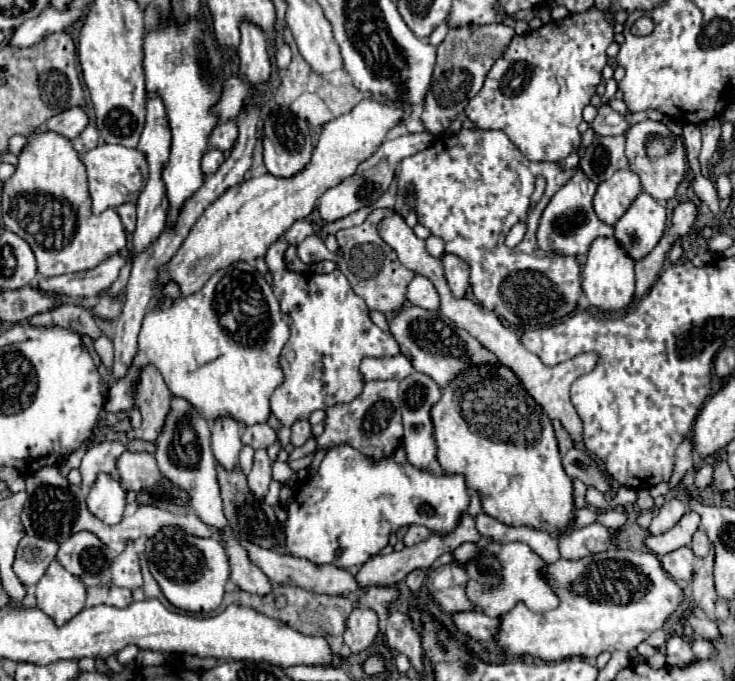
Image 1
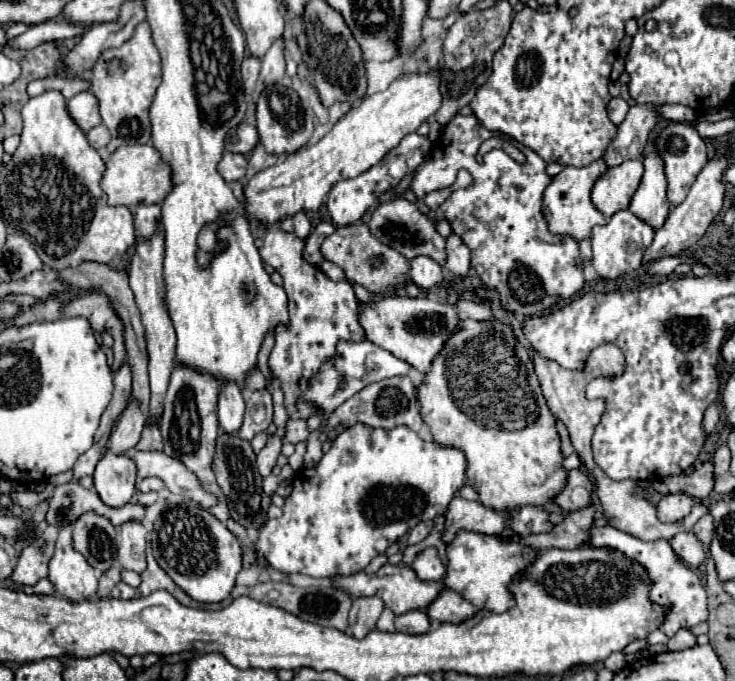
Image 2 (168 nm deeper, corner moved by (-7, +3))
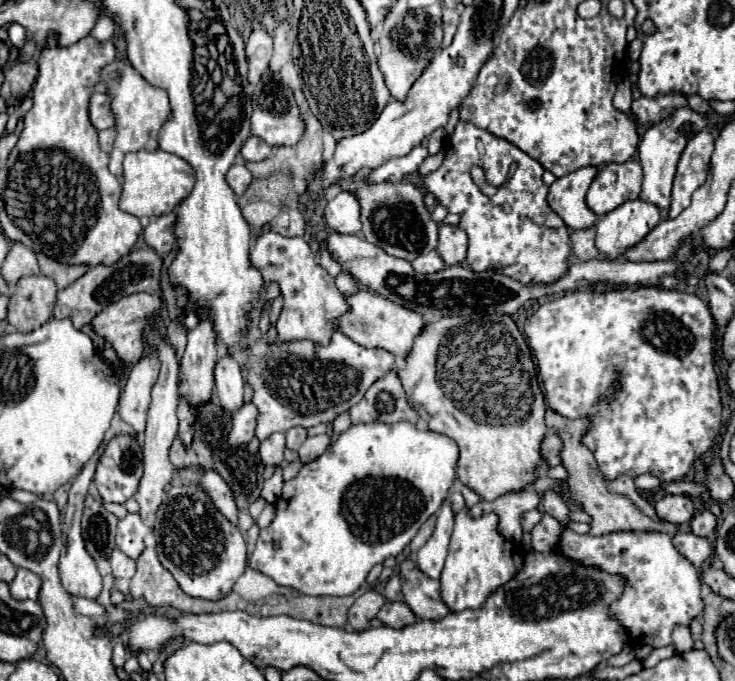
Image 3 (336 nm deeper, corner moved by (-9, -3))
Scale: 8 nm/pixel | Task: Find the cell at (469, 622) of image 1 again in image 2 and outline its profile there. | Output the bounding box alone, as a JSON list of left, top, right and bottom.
[425,588,475,624]

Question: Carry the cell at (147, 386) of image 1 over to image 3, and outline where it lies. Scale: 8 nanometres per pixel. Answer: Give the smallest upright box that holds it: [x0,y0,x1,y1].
[37,254,89,290]

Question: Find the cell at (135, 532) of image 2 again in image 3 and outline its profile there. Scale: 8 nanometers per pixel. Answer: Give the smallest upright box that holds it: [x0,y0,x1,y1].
[117,514,151,560]

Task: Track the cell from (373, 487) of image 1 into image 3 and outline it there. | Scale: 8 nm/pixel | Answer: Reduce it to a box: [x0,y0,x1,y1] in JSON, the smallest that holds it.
[249,422,459,596]

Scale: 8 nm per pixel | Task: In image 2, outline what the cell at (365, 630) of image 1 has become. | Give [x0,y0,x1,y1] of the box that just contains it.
[349,596,383,638]

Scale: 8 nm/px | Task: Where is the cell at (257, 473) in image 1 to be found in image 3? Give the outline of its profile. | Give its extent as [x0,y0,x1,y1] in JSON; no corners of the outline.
[261,432,285,466]

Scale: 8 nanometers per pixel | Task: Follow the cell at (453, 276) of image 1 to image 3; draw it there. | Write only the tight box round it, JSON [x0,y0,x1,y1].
[437,226,467,266]

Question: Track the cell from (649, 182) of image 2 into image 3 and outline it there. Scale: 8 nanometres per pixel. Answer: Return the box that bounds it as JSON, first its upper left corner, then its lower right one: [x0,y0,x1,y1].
[639,108,707,210]

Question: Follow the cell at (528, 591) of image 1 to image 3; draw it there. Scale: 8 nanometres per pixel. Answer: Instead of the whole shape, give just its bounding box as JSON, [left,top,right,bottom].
[441,508,523,612]

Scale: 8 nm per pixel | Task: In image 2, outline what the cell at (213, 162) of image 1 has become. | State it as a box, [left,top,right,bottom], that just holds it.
[219,152,247,182]

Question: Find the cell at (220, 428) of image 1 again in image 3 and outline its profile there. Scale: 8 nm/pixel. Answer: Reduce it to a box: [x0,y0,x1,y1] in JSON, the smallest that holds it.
[215,354,243,414]

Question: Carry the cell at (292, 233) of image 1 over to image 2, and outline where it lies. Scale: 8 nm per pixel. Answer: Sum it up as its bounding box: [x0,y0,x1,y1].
[279,212,311,238]

